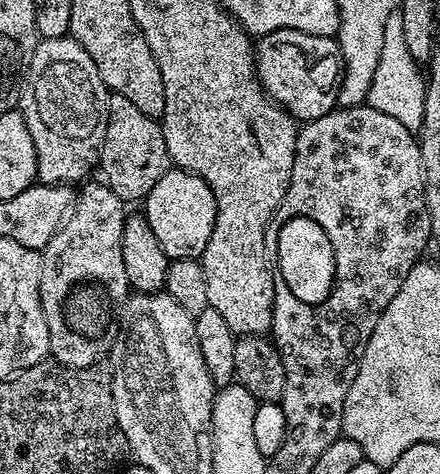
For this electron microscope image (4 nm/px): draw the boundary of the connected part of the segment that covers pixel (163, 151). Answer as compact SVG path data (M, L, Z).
M111 95L110 113L104 130L104 142L98 155L101 179L124 202L141 201L165 172L171 171L172 161L157 119L145 116L128 98Z

